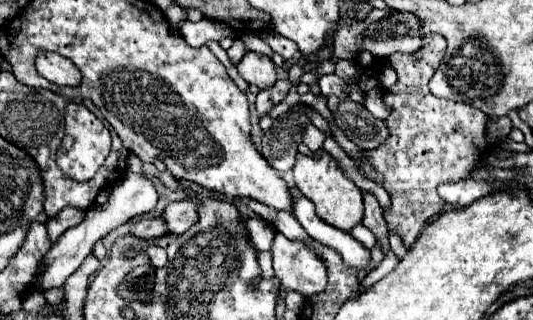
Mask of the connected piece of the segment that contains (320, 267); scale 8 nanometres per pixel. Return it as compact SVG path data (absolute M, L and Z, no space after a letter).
M276 233L272 257L274 273L286 289L296 291L302 297L312 297L326 289L326 263L306 243L290 241L282 233Z

